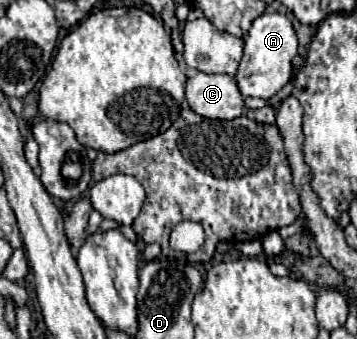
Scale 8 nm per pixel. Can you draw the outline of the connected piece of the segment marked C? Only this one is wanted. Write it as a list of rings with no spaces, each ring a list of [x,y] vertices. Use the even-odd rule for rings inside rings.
[[[197,72],[187,80],[187,102],[203,118],[233,120],[243,114],[243,96],[229,74]]]

